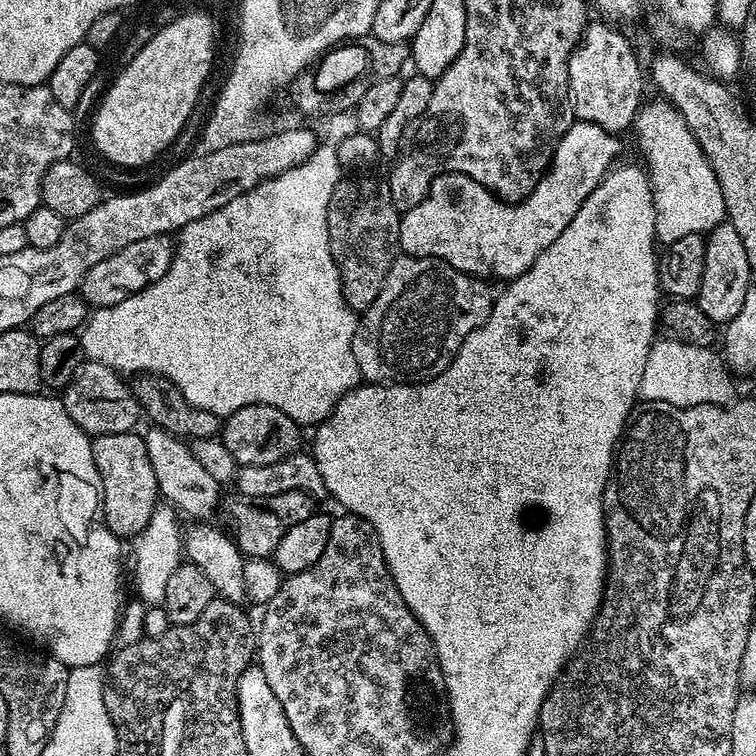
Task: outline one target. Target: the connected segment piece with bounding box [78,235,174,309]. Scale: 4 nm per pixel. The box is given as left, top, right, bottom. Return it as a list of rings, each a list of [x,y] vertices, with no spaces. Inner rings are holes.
[[[171,235],[151,236],[142,238],[142,242],[130,242],[130,246],[122,246],[122,250],[110,254],[110,258],[102,258],[98,266],[90,266],[78,289],[79,295],[93,309],[118,306],[118,302],[126,302],[130,294],[138,294],[146,286],[158,282],[158,278],[170,270],[173,251],[174,240]]]

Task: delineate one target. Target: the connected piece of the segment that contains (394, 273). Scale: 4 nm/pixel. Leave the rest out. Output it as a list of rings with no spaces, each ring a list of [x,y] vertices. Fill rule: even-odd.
[[[397,255],[382,283],[382,290],[378,291],[373,304],[362,312],[356,322],[352,349],[361,377],[370,384],[418,384],[442,374],[442,370],[446,370],[458,354],[462,342],[466,342],[471,332],[490,318],[494,292],[484,284],[487,283],[481,277],[454,270],[447,262],[434,256]]]

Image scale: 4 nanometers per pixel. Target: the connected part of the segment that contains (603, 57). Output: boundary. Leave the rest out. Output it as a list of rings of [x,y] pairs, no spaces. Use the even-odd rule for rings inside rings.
[[[589,23],[568,63],[568,85],[575,119],[594,122],[594,126],[602,126],[602,130],[613,134],[628,132],[646,96],[644,80],[646,84],[634,44],[608,24]]]

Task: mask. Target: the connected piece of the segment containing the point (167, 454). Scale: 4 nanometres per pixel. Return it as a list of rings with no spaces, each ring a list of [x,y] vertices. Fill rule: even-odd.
[[[155,426],[149,429],[143,437],[146,454],[150,454],[150,466],[154,466],[154,478],[158,478],[161,497],[183,515],[185,512],[192,516],[188,518],[212,518],[220,504],[221,484],[206,471],[202,462],[198,462],[198,458],[194,458],[191,447],[181,437]]]

